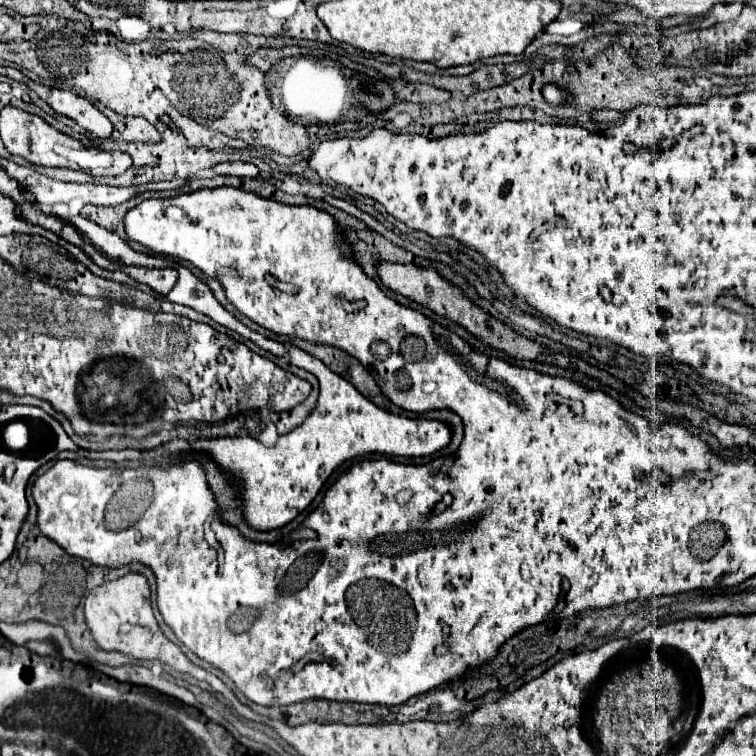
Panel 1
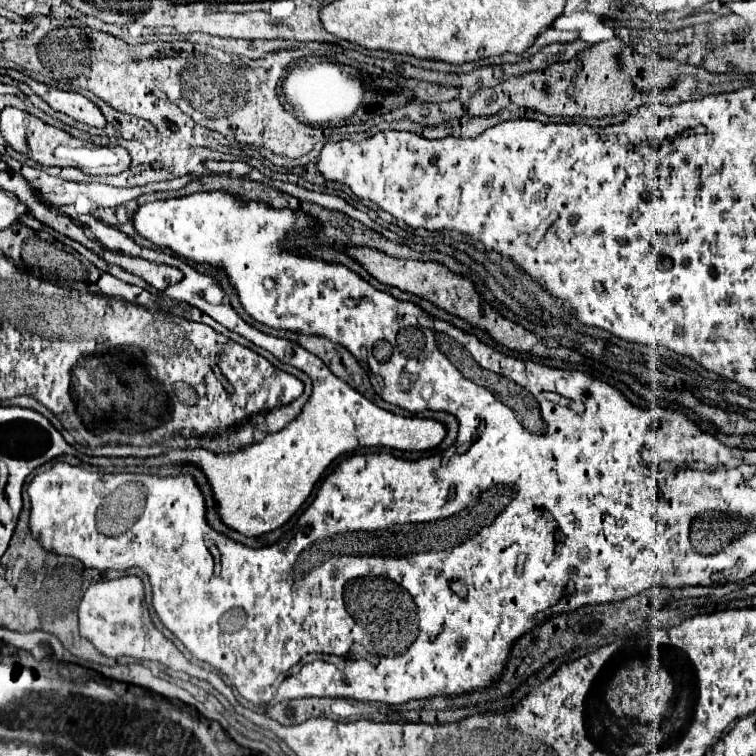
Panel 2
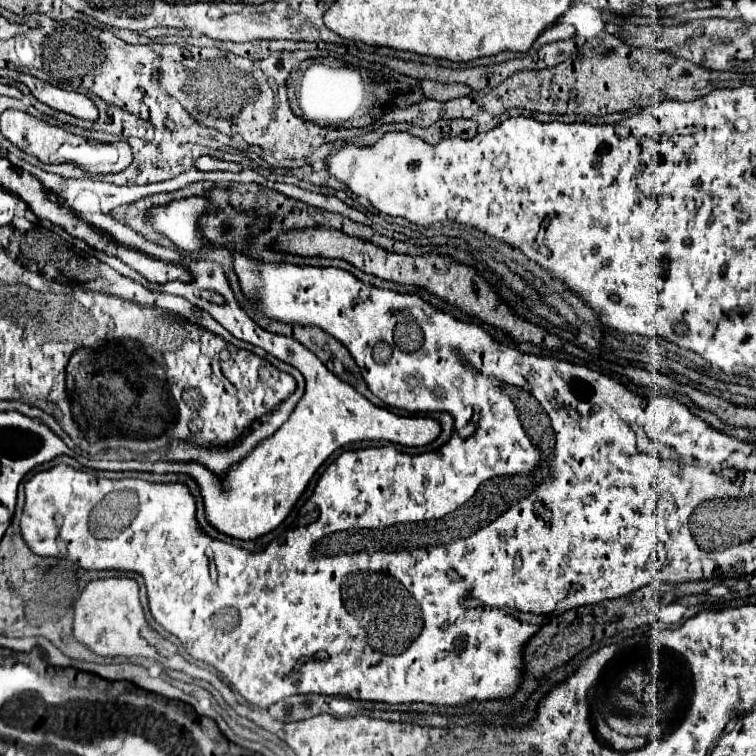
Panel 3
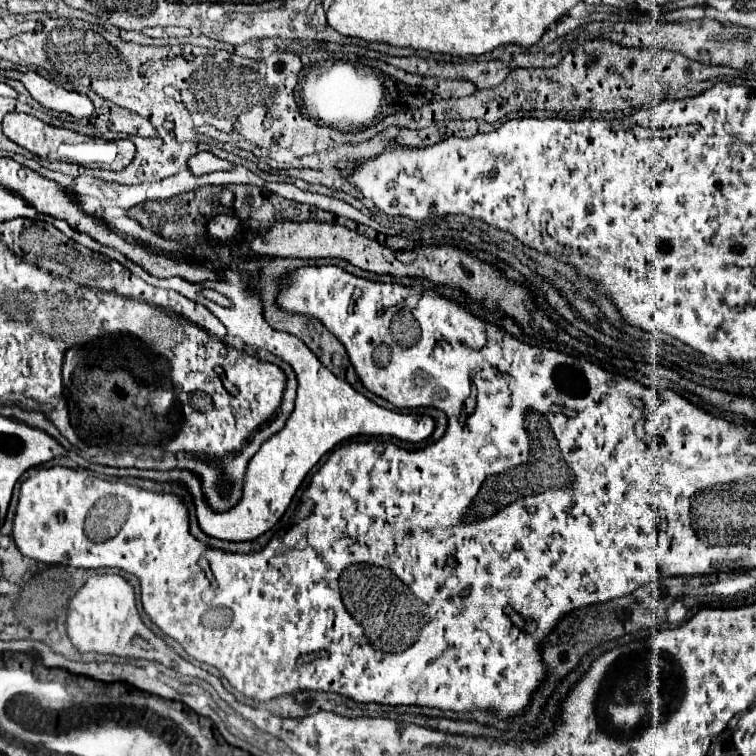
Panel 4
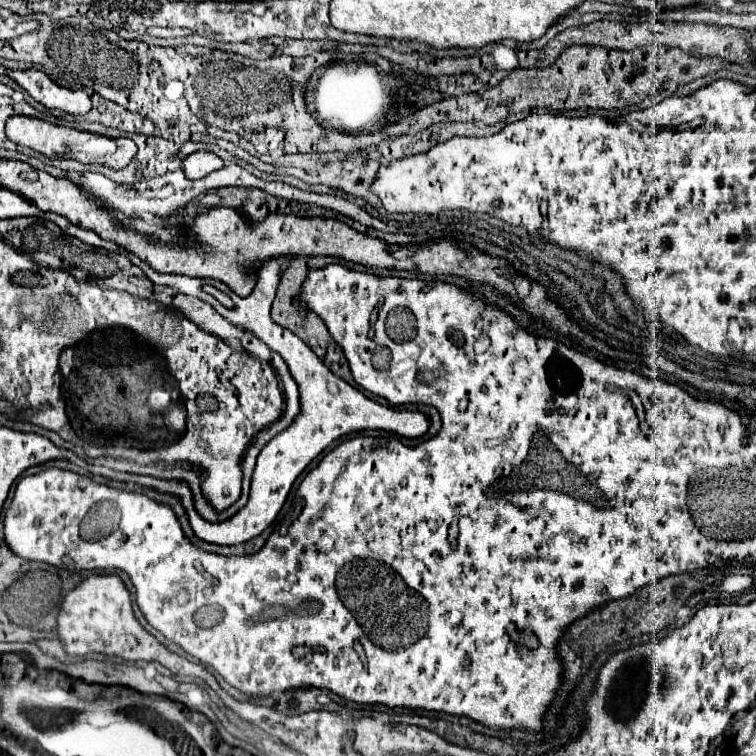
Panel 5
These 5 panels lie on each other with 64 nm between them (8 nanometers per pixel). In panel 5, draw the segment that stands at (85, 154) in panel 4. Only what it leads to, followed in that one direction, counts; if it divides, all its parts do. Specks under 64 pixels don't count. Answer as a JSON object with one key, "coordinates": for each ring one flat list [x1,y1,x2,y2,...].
{"coordinates":[[12,116,6,122,6,136,12,142,16,142,20,146,28,146,44,156,50,156,50,158,56,158,56,156,74,158,74,160,88,158,88,160,96,160,98,164,104,164,110,168,128,166,136,154,136,144,130,138,114,140,114,138,106,138,106,136,92,134,92,132,82,132,82,130,74,130,74,128,66,128,66,126,54,126,46,120,30,118,30,116]]}

